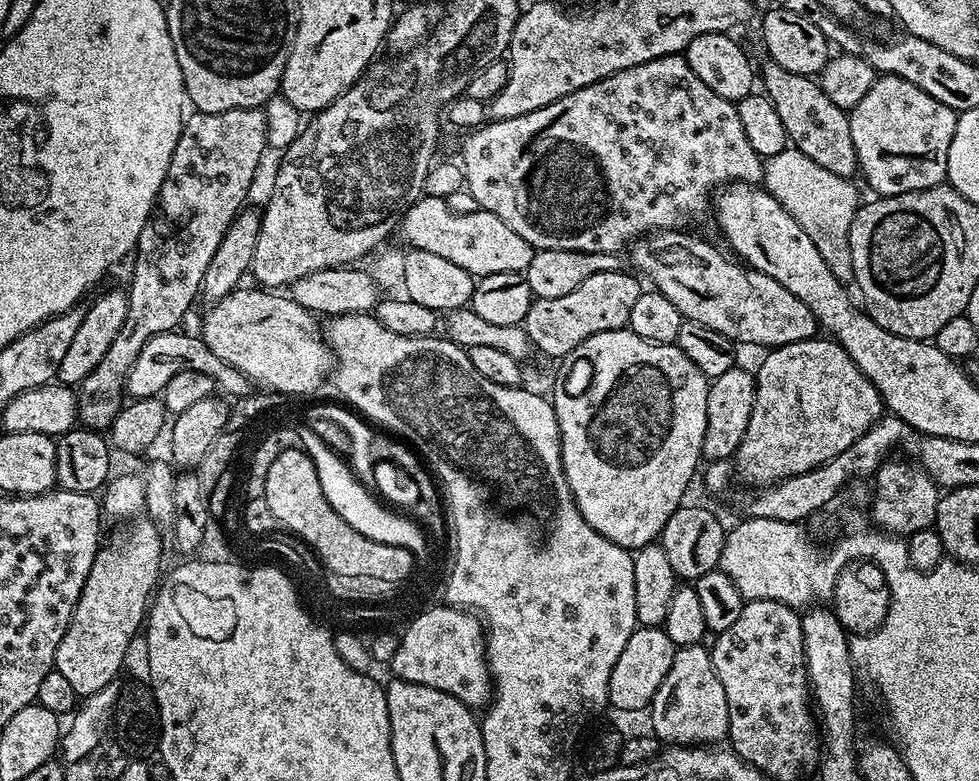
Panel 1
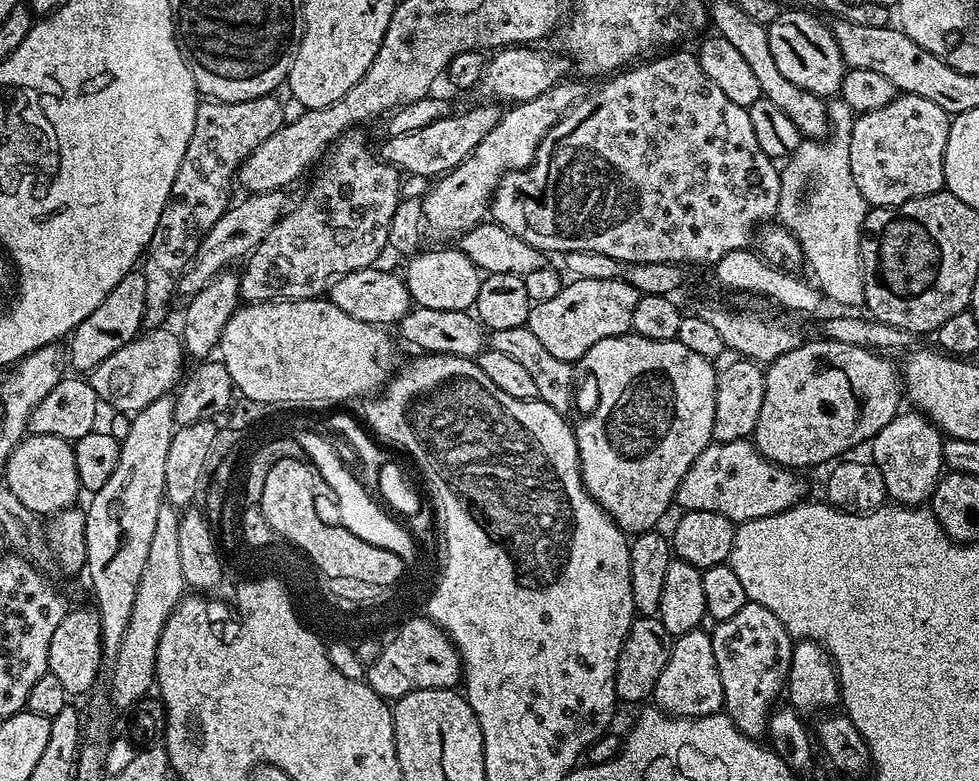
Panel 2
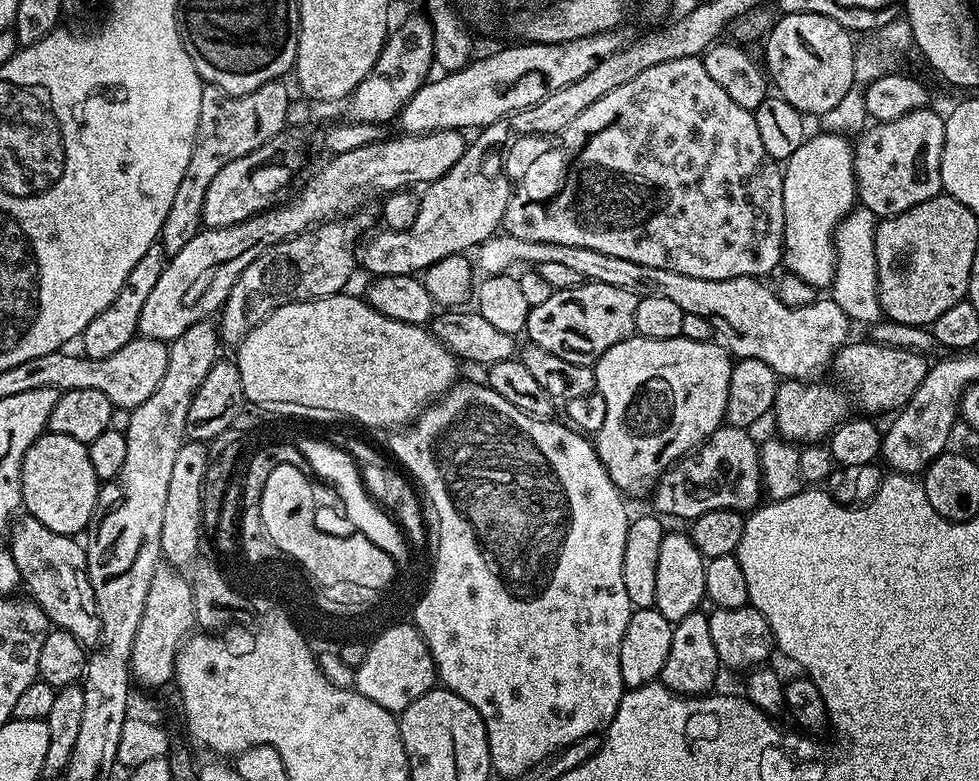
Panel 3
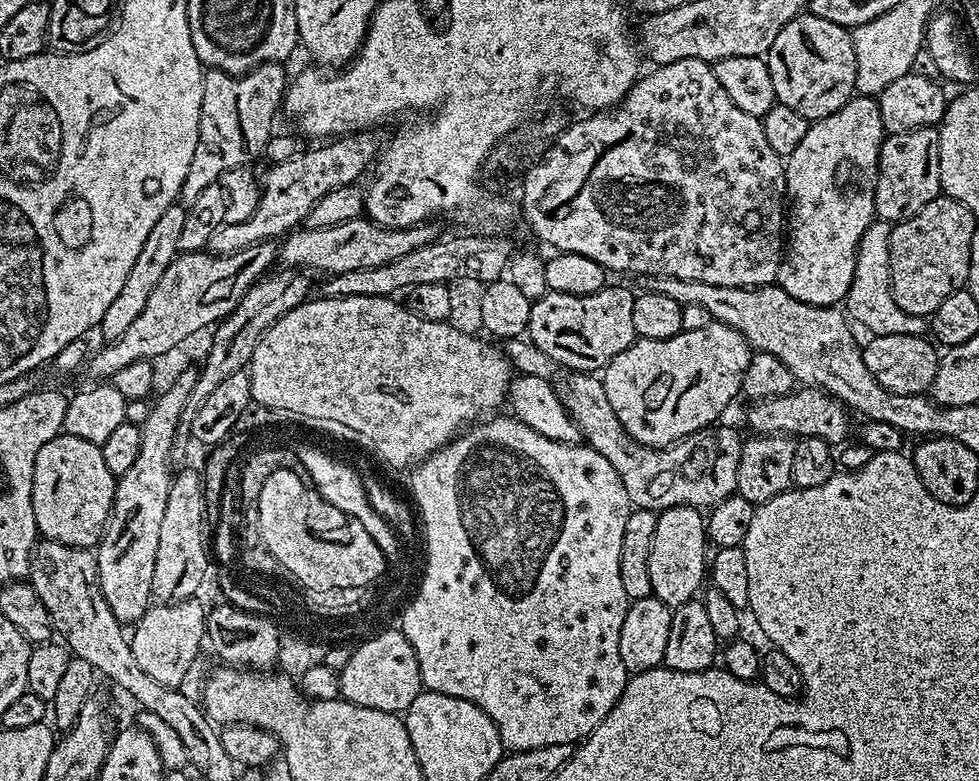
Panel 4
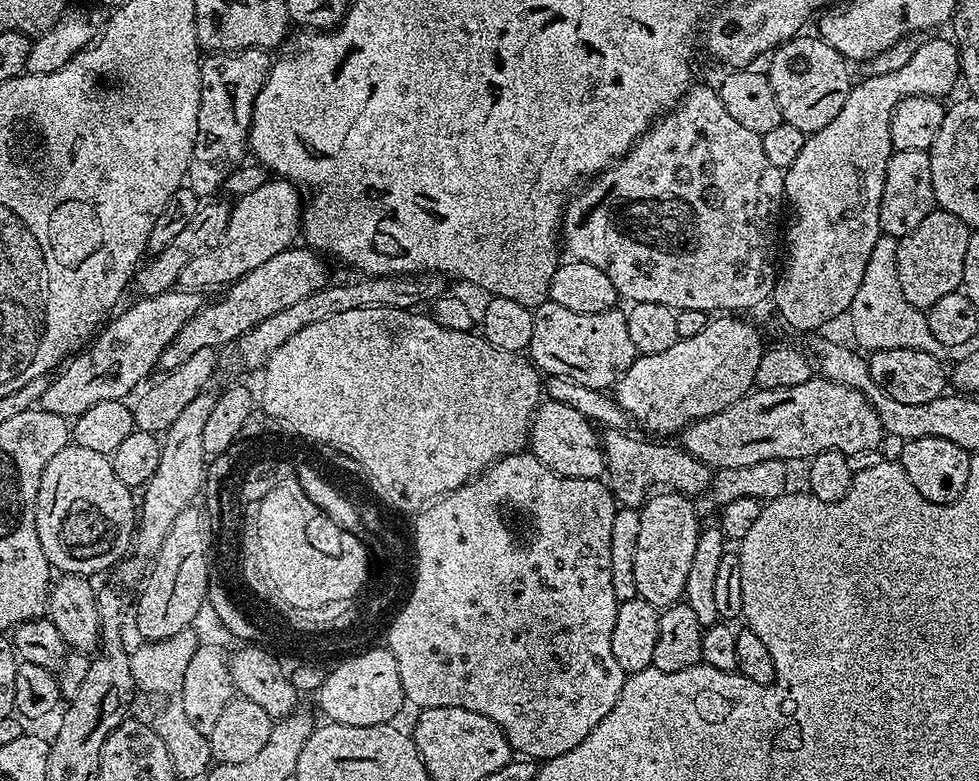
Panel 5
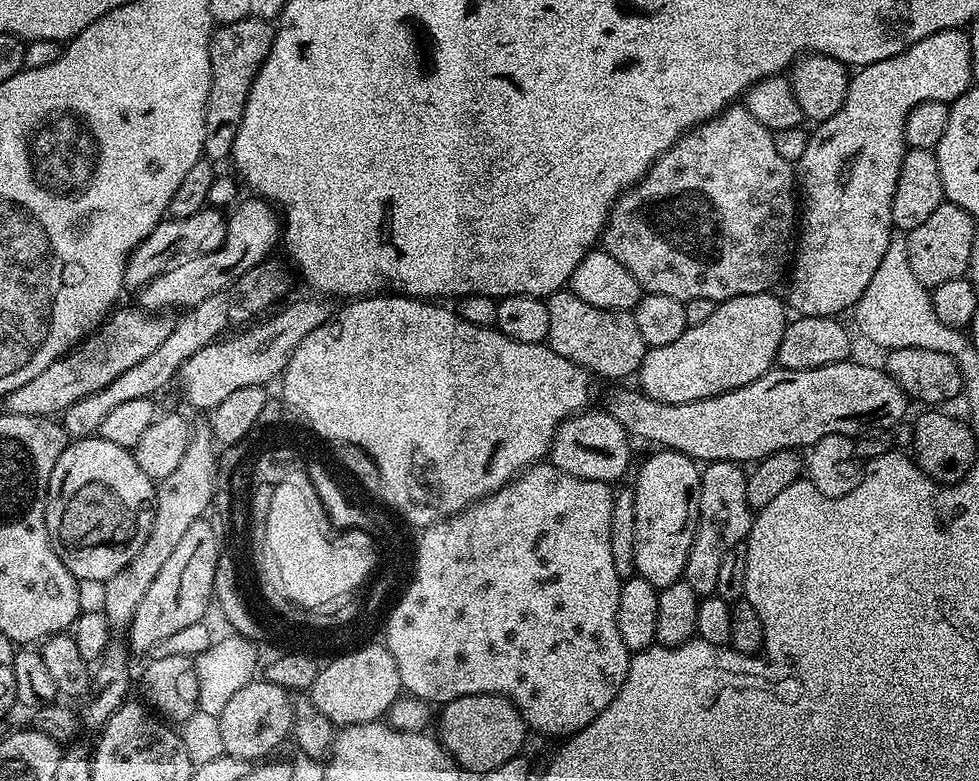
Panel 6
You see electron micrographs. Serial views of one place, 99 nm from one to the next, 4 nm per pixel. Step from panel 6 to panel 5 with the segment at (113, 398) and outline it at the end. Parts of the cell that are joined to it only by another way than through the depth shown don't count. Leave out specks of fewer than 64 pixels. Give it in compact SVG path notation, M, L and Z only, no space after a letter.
M303 247L283 248L281 252L274 254L274 258L262 262L262 266L254 266L254 270L250 270L239 280L231 281L217 300L212 300L209 304L207 301L193 314L190 322L186 322L186 326L178 330L174 342L166 346L159 367L164 370L174 369L186 362L202 346L217 347L228 344L231 340L232 343L239 341L258 322L270 318L270 314L286 310L286 306L306 298L306 294L316 292L329 283L328 268L323 260L325 257L311 247Z

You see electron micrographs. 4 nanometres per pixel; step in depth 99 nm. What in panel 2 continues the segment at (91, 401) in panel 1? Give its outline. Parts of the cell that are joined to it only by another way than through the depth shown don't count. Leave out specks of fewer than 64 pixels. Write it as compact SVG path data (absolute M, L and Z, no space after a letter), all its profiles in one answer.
M269 94L246 102L205 99L197 103L190 146L186 146L182 166L178 166L178 178L174 178L174 186L170 186L170 198L162 210L162 218L158 218L154 238L150 238L148 250L142 257L146 278L145 325L160 326L167 321L164 319L168 316L172 295L177 295L180 276L198 250L200 239L230 206L232 184L234 188L242 162L284 125L282 103L276 98Z

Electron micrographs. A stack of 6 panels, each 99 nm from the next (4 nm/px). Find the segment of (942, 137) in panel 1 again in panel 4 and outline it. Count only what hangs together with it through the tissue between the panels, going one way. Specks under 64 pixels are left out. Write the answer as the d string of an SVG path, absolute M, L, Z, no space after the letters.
M936 128L906 130L906 134L885 135L880 147L880 161L874 190L877 217L899 222L918 214L926 202L941 195L940 133Z

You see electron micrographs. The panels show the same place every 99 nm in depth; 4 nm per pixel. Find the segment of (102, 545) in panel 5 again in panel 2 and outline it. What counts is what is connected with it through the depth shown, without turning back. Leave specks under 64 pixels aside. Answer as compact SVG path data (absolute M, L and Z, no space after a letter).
M50 434L25 435L10 454L2 470L2 480L10 490L14 490L14 495L23 502L26 510L35 512L41 518L51 517L64 508L73 507L77 503L76 495L82 492L72 444Z

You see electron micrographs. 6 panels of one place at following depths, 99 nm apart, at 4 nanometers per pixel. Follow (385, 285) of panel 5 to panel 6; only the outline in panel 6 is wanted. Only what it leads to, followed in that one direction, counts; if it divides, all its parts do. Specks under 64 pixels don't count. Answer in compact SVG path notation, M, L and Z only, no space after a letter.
M312 299L316 300L285 303L276 310L281 312L273 311L259 322L198 350L194 358L181 365L178 373L178 384L180 380L180 392L184 395L185 402L192 408L211 410L214 406L218 406L218 402L223 402L229 394L234 394L234 390L259 384L271 385L271 380L275 376L277 379L283 373L298 342L302 342L302 338L306 338L310 330L318 330L318 326L325 324L332 316L334 304L331 299Z

